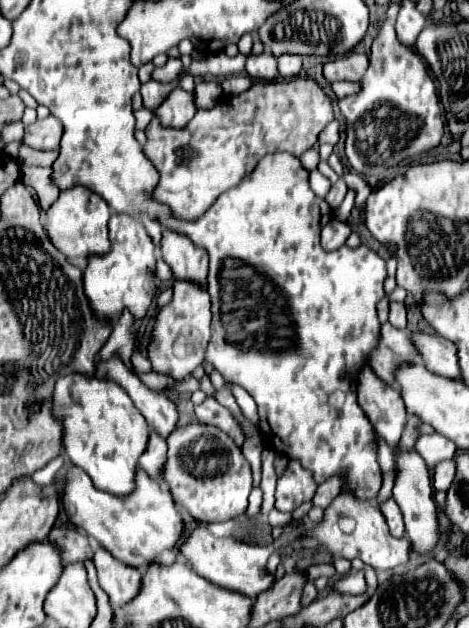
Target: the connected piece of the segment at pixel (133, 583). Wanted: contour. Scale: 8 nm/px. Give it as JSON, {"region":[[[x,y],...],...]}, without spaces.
{"region":[[[95,548],[93,562],[97,566],[99,584],[107,592],[115,608],[129,604],[139,594],[143,574],[137,568],[111,558],[111,554],[107,554],[107,550],[103,548]]]}

